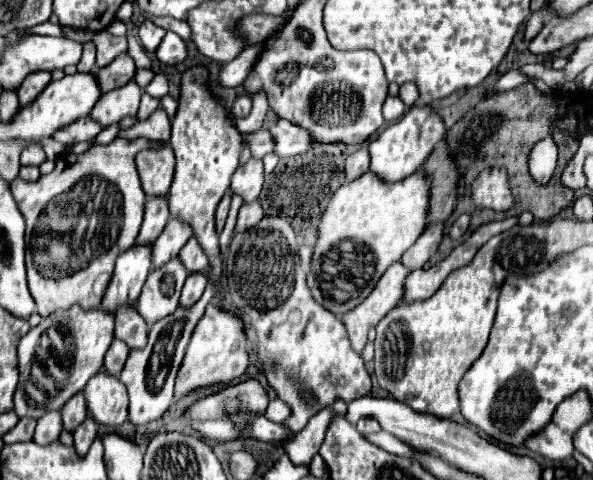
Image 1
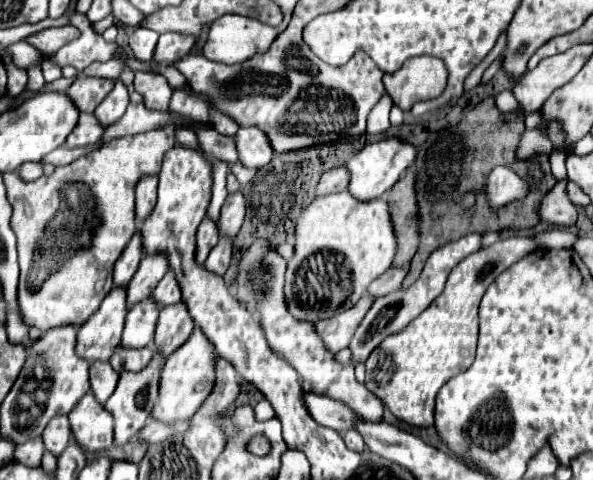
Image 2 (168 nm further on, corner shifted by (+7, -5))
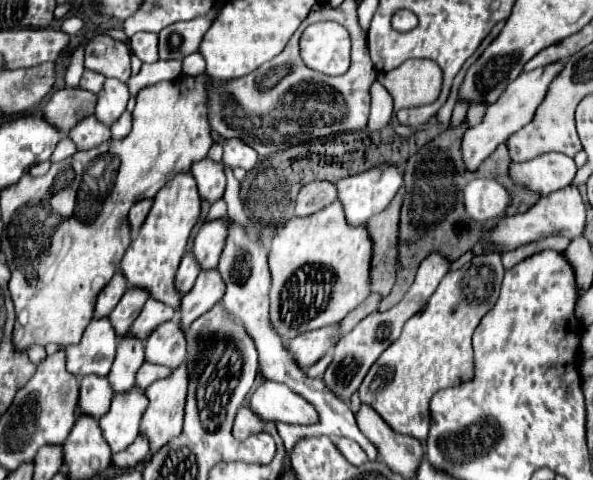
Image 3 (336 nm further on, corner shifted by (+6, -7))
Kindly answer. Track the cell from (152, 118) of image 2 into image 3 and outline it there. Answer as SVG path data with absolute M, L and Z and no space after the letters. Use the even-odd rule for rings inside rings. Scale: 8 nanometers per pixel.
M126 111L118 121L114 121L110 131L112 131L112 139L124 139L132 131L132 115Z

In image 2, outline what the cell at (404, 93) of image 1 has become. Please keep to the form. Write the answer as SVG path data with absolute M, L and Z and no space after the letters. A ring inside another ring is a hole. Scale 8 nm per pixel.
M411 57L409 61L405 61L405 65L399 71L383 75L383 85L385 85L385 91L391 95L393 103L401 111L409 111L413 107L413 103L435 99L445 91L447 69L443 67L443 63L437 57Z

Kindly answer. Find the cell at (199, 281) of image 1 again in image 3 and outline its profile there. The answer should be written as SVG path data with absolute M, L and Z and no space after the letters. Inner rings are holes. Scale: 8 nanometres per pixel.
M180 321L158 325L146 339L146 361L176 369L186 361L186 335Z

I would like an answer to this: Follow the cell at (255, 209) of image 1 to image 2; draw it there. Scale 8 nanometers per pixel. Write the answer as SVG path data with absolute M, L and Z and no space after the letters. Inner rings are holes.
M221 237L219 243L215 245L215 249L209 253L207 261L203 263L203 267L219 277L223 277L229 269L229 263L231 263L231 253L233 253L233 245L227 237Z

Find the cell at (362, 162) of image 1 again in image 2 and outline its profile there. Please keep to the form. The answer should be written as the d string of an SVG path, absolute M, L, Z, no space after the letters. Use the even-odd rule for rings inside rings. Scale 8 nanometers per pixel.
M335 167L327 173L323 173L323 177L317 183L315 195L321 197L321 195L329 195L329 193L339 193L339 191L345 191L347 185L349 185L347 169L345 167Z

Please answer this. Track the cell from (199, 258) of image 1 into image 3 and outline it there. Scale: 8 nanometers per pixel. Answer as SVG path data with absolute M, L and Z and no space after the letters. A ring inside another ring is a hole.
M148 299L130 331L132 331L132 335L136 335L140 339L146 339L156 329L156 325L160 325L164 321L170 321L174 317L176 317L176 311L170 305L166 305L162 301L156 301L156 299Z

